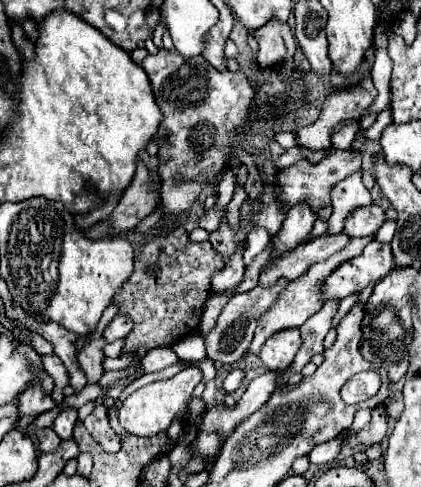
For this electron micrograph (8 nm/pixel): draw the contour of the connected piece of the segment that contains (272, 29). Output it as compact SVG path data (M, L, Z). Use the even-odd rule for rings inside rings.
M271 20L263 28L253 32L255 40L259 42L257 62L263 68L271 68L275 64L291 62L297 50L297 40L289 28L289 24L279 24L279 20Z

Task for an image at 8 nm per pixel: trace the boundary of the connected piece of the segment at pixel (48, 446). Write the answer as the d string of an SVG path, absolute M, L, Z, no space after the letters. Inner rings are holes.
M31 426L27 430L35 432L39 436L39 448L43 452L55 452L59 448L59 444L61 444L61 438L53 430L33 430Z

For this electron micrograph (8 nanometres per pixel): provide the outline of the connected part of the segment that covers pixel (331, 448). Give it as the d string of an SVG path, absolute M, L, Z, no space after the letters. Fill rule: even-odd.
M335 438L327 444L319 444L319 448L313 448L309 452L309 460L311 460L311 464L327 464L337 456L339 450L341 450L341 442Z

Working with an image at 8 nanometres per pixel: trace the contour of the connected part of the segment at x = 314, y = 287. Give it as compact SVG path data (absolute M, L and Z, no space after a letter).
M351 240L351 248L343 248L343 252L339 252L339 256L331 256L331 258L327 258L327 260L321 262L321 264L313 264L303 276L299 276L297 280L293 280L293 282L287 286L287 292L283 292L281 300L279 300L277 304L273 304L273 306L263 314L263 318L259 320L259 326L257 326L257 330L255 330L255 338L253 338L253 342L251 342L251 346L249 346L247 352L259 354L259 350L261 350L261 346L265 344L267 338L271 338L273 334L277 334L277 332L281 332L281 330L287 330L287 328L299 328L311 314L315 314L315 312L321 308L321 304L323 304L323 302L319 300L319 284L323 282L323 278L329 276L329 274L333 272L333 268L337 268L343 260L349 260L349 258L353 258L353 256L359 256L359 252L361 252L369 242L371 242L371 240Z

